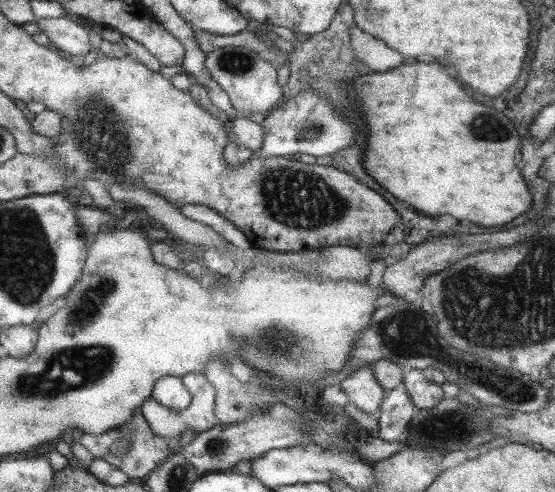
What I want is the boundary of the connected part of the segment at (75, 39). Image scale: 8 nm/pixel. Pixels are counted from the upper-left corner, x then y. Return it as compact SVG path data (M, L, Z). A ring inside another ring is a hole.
M67 17L46 18L34 22L52 46L70 55L85 55L92 46L91 33Z

